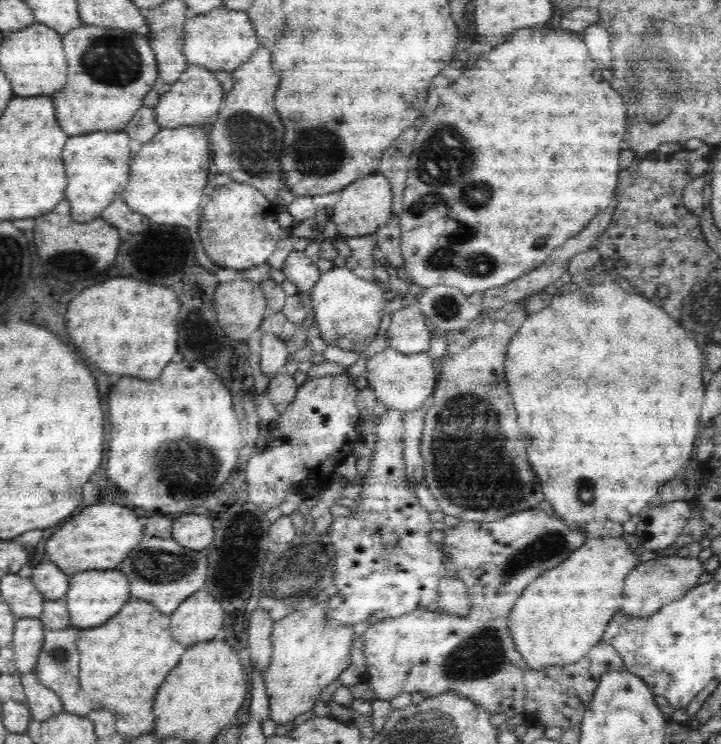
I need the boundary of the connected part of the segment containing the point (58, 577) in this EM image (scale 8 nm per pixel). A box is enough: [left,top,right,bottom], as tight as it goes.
[31,562,69,599]

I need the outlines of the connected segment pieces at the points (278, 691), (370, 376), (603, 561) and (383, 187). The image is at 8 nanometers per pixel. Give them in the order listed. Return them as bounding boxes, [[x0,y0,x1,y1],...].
[[264,599,354,726],[366,347,437,413],[509,537,641,668],[332,173,392,238]]

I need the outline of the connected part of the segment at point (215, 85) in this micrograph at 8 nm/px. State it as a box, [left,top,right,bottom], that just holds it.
[154,65,224,129]

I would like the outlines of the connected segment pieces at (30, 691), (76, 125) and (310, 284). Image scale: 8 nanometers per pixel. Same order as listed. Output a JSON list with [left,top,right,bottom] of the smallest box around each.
[[21,673,64,721],[51,24,159,136],[281,251,321,295]]

